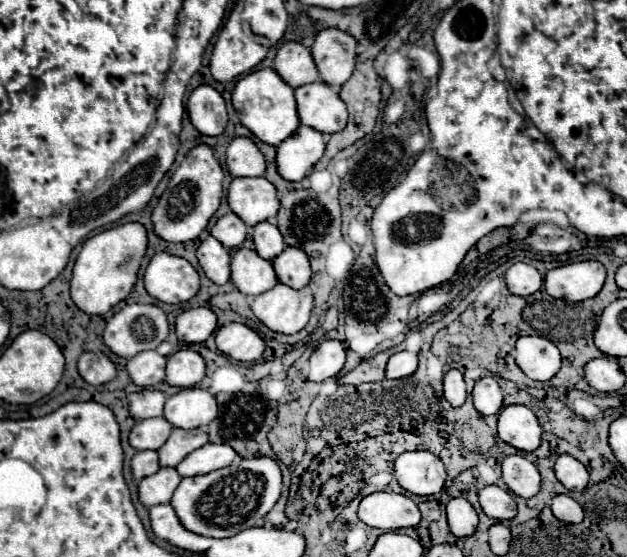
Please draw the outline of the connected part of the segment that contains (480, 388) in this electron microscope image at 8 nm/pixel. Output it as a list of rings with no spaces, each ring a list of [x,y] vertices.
[[[481,377],[473,387],[473,403],[481,415],[495,415],[503,407],[503,393],[493,377]]]

